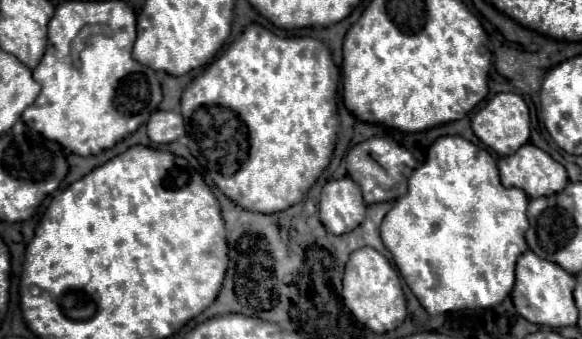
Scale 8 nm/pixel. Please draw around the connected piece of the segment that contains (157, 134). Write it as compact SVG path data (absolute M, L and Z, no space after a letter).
M157 110L147 122L147 134L157 144L169 144L185 134L185 122L179 112Z

